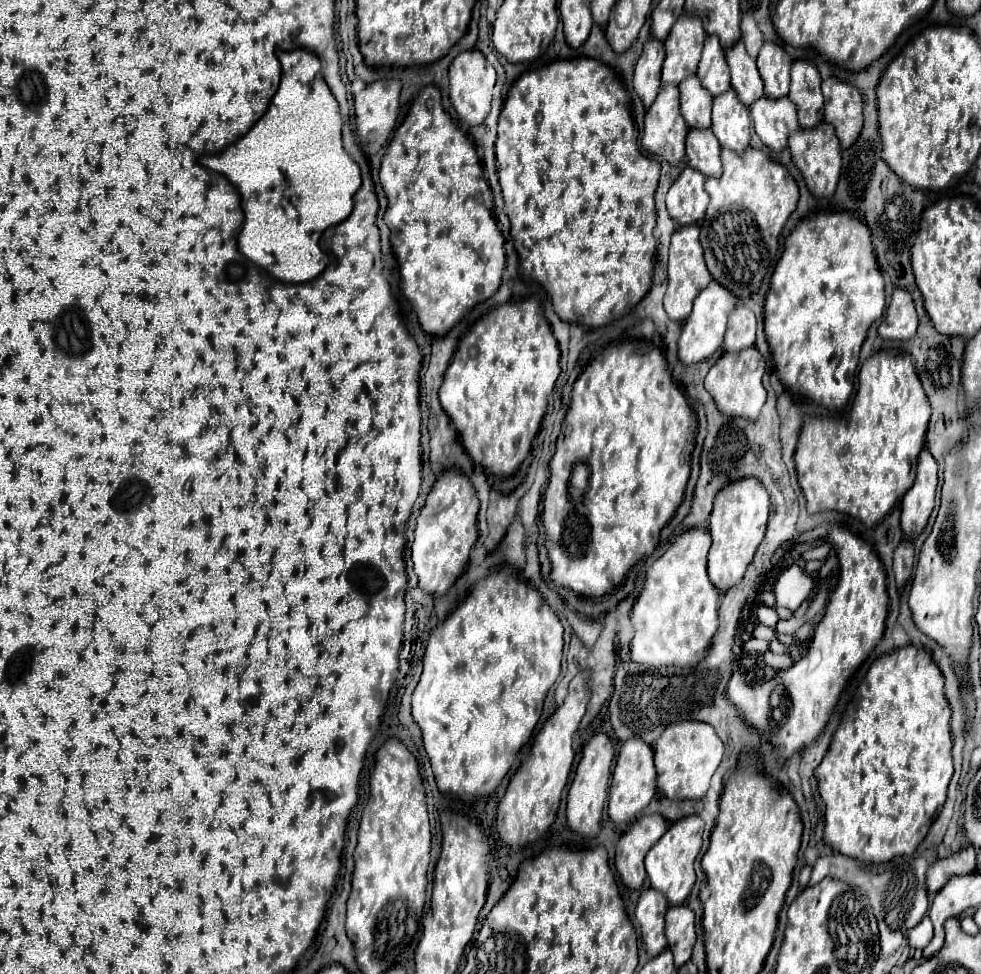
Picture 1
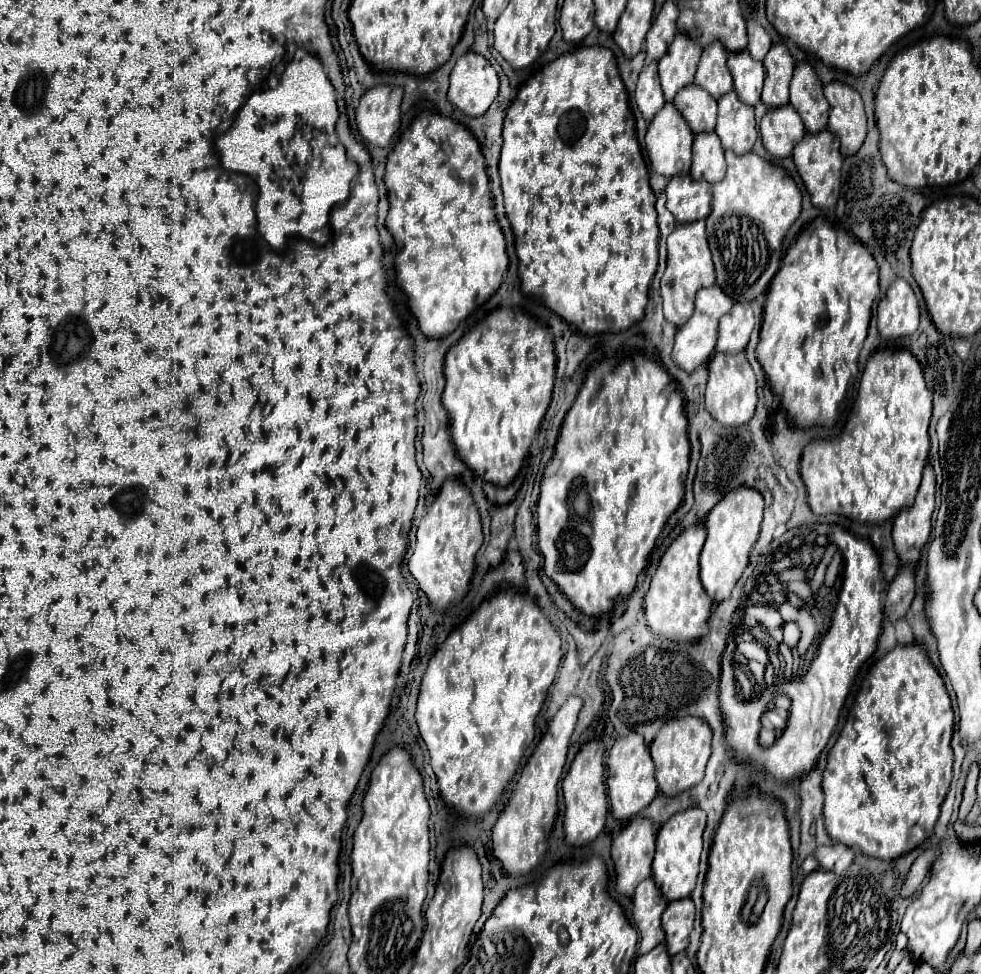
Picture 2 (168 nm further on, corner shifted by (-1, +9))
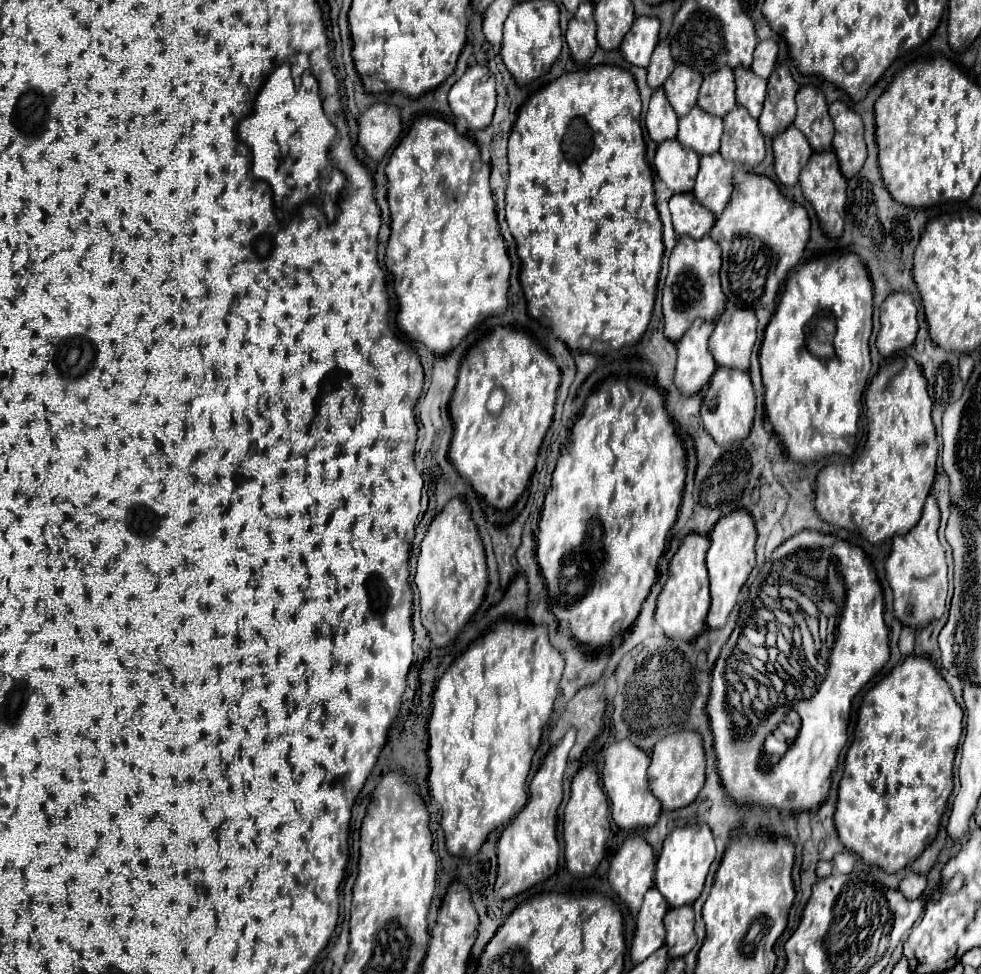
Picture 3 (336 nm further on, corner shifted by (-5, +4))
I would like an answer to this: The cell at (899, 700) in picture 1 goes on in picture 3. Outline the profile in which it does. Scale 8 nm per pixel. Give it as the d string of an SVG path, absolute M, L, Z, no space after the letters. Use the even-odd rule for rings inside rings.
M909 655L901 665L893 667L891 673L863 697L853 743L845 757L835 809L835 829L841 843L867 865L881 867L885 873L897 873L917 859L933 843L953 791L951 771L961 733L963 709L955 703L947 681L925 655Z

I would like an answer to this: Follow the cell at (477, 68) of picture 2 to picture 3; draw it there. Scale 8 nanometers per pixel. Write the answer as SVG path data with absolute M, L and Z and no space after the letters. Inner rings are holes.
M471 65L449 91L449 105L455 117L463 117L471 131L483 129L491 121L497 91L495 75L485 65Z

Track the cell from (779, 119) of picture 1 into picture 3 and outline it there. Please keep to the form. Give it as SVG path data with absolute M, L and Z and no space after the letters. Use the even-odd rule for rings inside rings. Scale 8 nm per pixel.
M789 125L783 133L773 137L773 155L775 155L775 173L785 187L793 187L799 181L799 171L811 157L813 149L803 137L803 133Z

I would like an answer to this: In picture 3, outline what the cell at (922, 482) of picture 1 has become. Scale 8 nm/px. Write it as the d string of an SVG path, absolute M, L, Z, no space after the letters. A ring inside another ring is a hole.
M933 493L927 495L923 517L919 523L905 535L893 537L893 549L887 559L887 579L895 595L895 617L903 623L919 631L929 621L937 619L945 611L947 597L947 563L945 553L937 537L939 529L939 507Z

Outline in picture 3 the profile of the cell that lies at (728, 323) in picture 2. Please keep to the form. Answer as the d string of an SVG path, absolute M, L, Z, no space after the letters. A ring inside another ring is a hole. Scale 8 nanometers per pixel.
M733 309L727 317L721 317L709 341L717 365L747 371L755 329L757 317L753 309Z

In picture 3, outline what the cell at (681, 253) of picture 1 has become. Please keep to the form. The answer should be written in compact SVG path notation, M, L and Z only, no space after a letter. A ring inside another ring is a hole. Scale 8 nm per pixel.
M679 237L677 245L669 259L669 275L665 279L663 289L663 319L665 319L665 335L671 341L679 341L683 333L689 329L695 317L715 319L725 309L725 295L719 283L719 269L721 269L721 249L711 241L711 237L691 239Z

